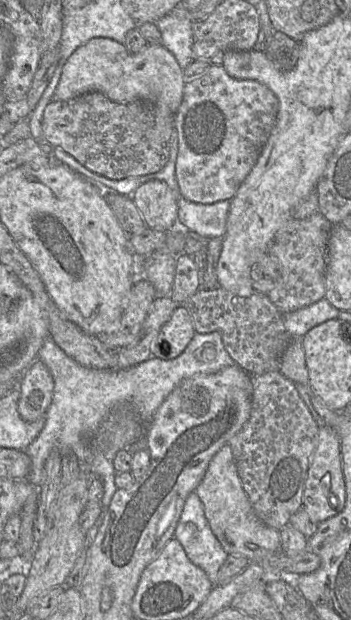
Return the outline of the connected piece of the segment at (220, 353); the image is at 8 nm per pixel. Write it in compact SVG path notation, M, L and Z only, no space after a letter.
M216 331L216 332L211 332L211 333L206 333L206 334L201 334L201 333L195 333L192 340L190 341L190 343L188 344L188 346L186 347L186 349L184 350L184 352L171 360L163 360L160 358L156 358L156 357L151 357L150 359L148 359L147 361L144 361L136 366L127 368L127 369L120 369L120 370L99 370L99 369L92 369L92 368L88 368L85 366L80 365L79 363L77 363L74 359L72 359L71 357L69 357L63 349L61 349L50 337L47 337L42 345L42 347L39 350L38 353L38 360L42 361L46 367L49 369L53 381L54 381L54 390L53 390L53 397L52 397L52 402L50 404L50 406L48 407L46 413L45 413L45 425L42 428L42 430L40 431L40 433L38 434L38 436L36 437L36 439L24 450L24 452L27 454L27 456L30 458L31 461L31 465L30 465L30 472L26 478L26 480L28 480L32 485L34 485L35 487L40 487L43 482L45 481L46 478L46 472L45 472L45 462L49 456L49 454L53 451L53 450L59 450L61 453L64 452L72 452L78 459L79 464L81 465L81 470L88 472L92 478L99 478L104 486L104 495L103 498L101 500L101 504L102 504L102 512L100 514L100 516L98 517L98 519L96 520L94 526L90 529L90 531L88 532L88 543L90 541L90 539L92 537L95 537L99 527L101 526L104 517L108 511L109 505L111 503L111 500L116 492L116 490L118 489L116 484L115 484L115 476L116 476L116 471L114 469L114 465L113 465L113 459L115 457L115 455L112 455L112 453L104 453L104 450L109 450L108 449L108 442L109 442L109 436L110 436L110 432L111 432L111 427L114 424L114 419L113 419L113 413L115 413L116 411L119 411L119 408L129 408L131 410L133 410L134 412L136 412L138 414L138 416L140 417L140 419L144 422L145 424L145 431L146 431L146 424L148 424L153 416L153 414L155 413L155 411L158 409L158 407L162 404L162 402L167 398L167 396L175 389L175 387L184 379L189 378L191 376L194 375L201 375L201 374L213 374L216 373L220 370L222 370L225 367L228 366L233 366L235 365L234 360L230 357L230 355L228 354L228 352L226 351L226 349L224 348L223 345L223 341L222 341L222 336L221 333Z

